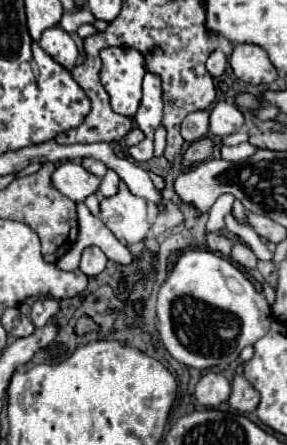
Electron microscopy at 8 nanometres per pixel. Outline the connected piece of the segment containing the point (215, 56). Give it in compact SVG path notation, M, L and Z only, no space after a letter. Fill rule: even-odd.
M214 51L214 53L208 57L208 61L206 61L208 73L210 73L212 77L216 77L216 79L220 79L220 75L222 75L224 69L226 69L226 65L228 65L228 61L226 61L226 55L224 55L222 51Z

